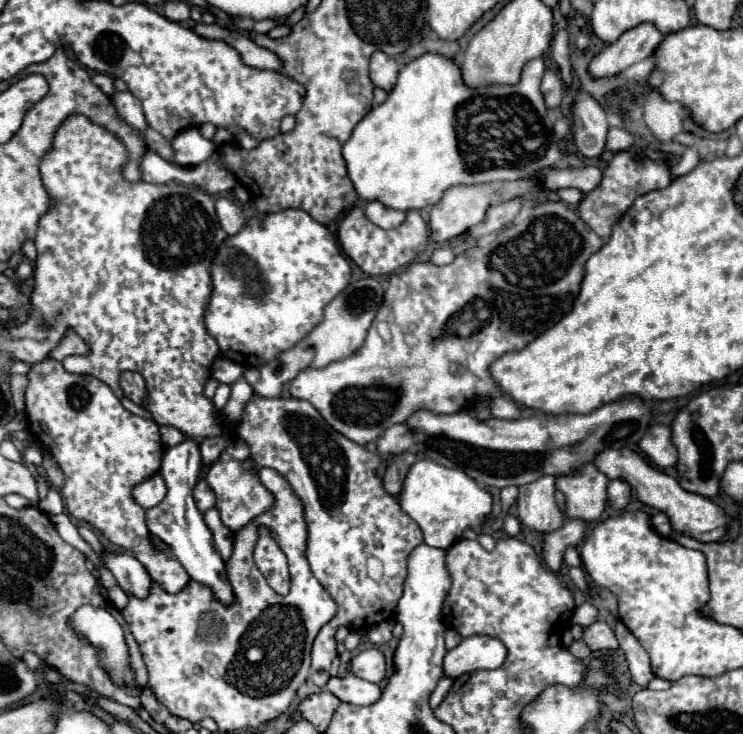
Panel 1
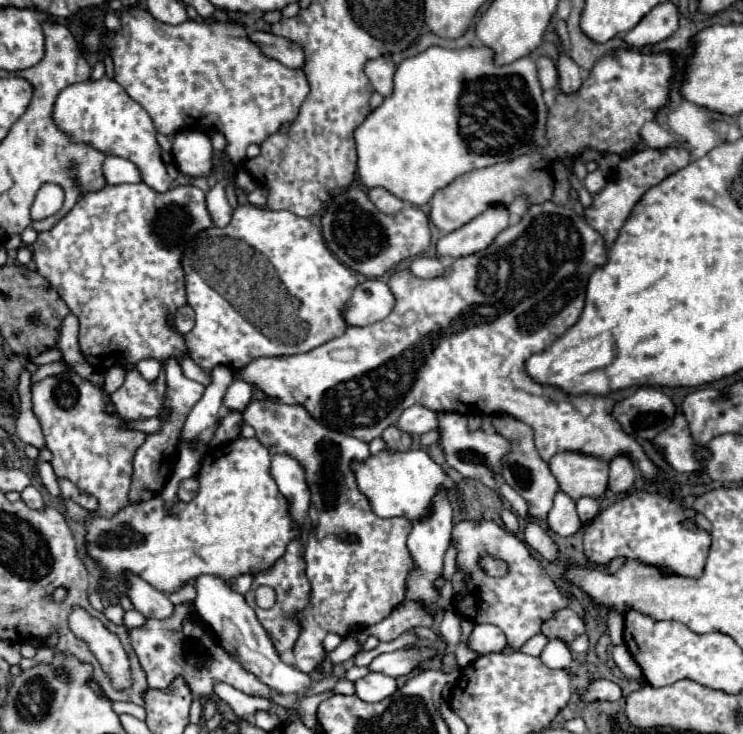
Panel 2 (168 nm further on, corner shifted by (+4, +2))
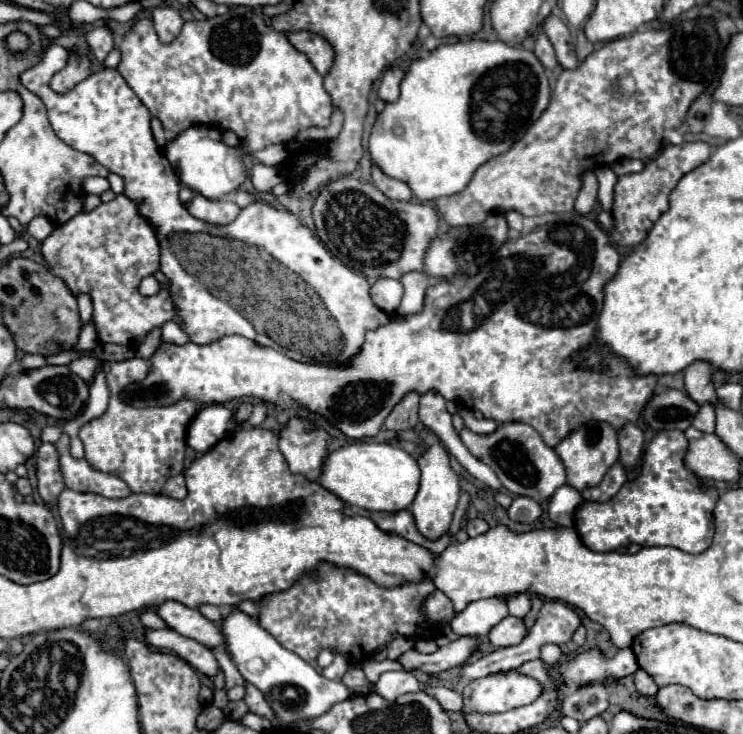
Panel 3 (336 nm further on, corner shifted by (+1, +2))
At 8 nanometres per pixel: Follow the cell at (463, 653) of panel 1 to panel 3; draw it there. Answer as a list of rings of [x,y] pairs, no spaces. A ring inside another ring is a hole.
[[[510,615],[510,617],[502,619],[502,621],[488,633],[488,639],[490,639],[496,647],[512,647],[512,645],[518,645],[526,635],[528,635],[528,629],[526,629],[524,621]]]

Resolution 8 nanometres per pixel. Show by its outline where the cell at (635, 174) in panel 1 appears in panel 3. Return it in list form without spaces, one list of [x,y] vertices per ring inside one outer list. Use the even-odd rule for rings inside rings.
[[[692,141],[682,145],[666,145],[662,153],[658,153],[652,161],[646,163],[644,171],[624,175],[618,179],[614,189],[614,207],[612,217],[616,223],[616,229],[610,233],[612,243],[620,247],[636,247],[640,245],[652,225],[658,221],[658,217],[668,209],[668,195],[676,187],[676,183],[682,179],[682,175],[694,171],[698,165],[706,163],[712,155],[714,145],[706,141]]]

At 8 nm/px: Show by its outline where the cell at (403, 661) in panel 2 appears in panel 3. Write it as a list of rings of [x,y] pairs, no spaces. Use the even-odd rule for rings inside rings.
[[[458,637],[456,641],[450,641],[448,645],[438,647],[438,651],[434,651],[430,655],[422,655],[422,653],[410,649],[408,653],[404,653],[400,657],[400,663],[408,671],[410,669],[420,669],[428,675],[442,673],[446,669],[464,665],[478,651],[478,647],[480,647],[478,637]]]

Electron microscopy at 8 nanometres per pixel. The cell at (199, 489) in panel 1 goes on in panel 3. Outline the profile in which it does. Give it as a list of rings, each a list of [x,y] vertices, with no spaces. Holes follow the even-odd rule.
[[[176,475],[172,479],[168,479],[160,491],[160,495],[166,495],[166,497],[172,497],[172,499],[184,499],[186,495],[186,483],[184,483],[184,477],[182,475]]]

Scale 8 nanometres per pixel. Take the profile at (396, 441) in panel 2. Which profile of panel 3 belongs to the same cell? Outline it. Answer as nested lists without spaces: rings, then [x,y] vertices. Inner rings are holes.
[[[410,391],[402,397],[402,401],[392,409],[392,413],[386,417],[386,429],[400,431],[400,429],[414,429],[418,425],[418,401],[420,393]]]

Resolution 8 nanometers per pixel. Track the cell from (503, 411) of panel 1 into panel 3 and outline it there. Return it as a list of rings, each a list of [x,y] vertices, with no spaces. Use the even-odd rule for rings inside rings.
[[[502,423],[490,435],[478,435],[464,427],[460,431],[460,439],[474,457],[494,469],[500,483],[512,495],[524,495],[536,499],[538,503],[544,503],[552,497],[558,487],[566,485],[566,471],[560,457],[552,447],[542,441],[540,433],[526,423]]]

